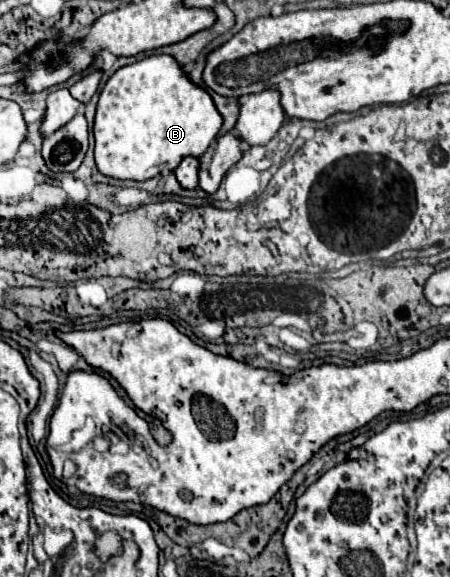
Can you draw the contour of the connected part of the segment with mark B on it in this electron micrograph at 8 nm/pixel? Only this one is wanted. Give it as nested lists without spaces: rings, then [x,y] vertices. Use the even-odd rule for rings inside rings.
[[[154,54],[116,70],[100,92],[94,120],[96,166],[102,174],[112,178],[148,180],[164,170],[176,170],[186,156],[202,156],[220,128],[222,114],[218,114],[212,96],[188,78],[174,56]]]

